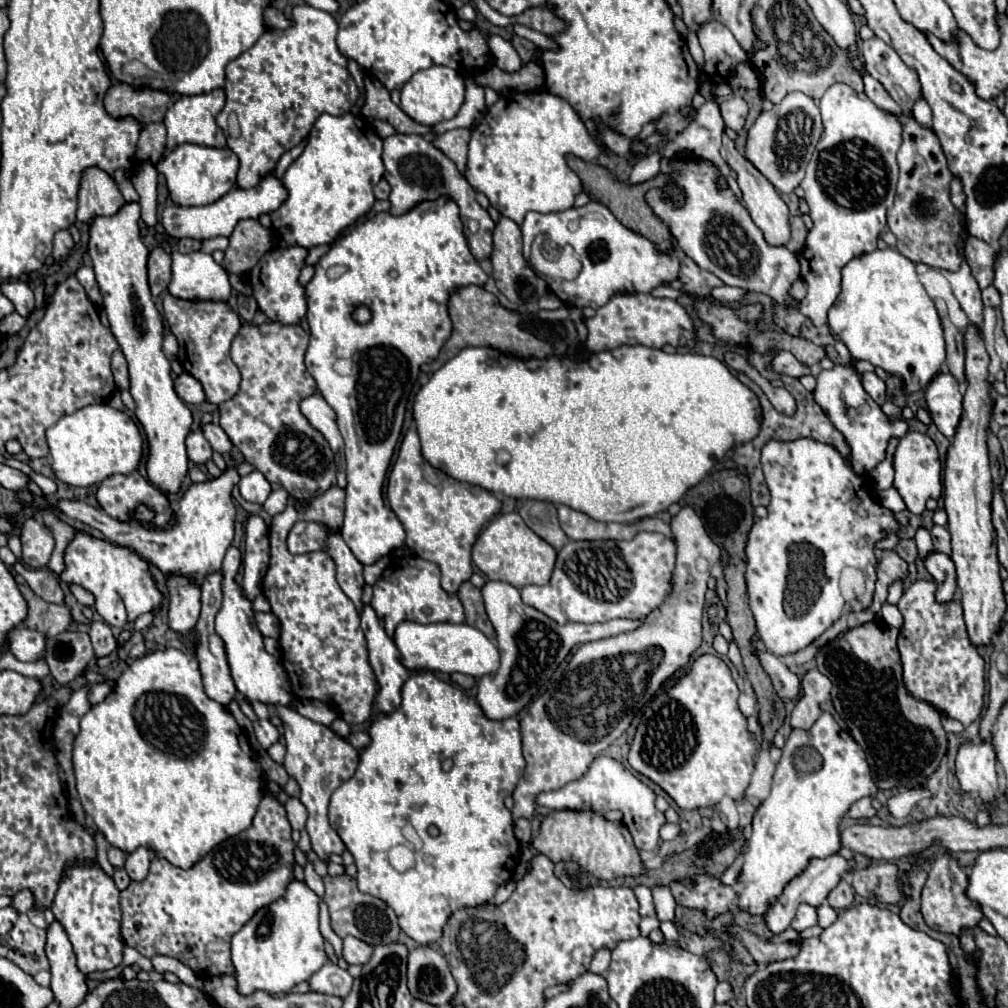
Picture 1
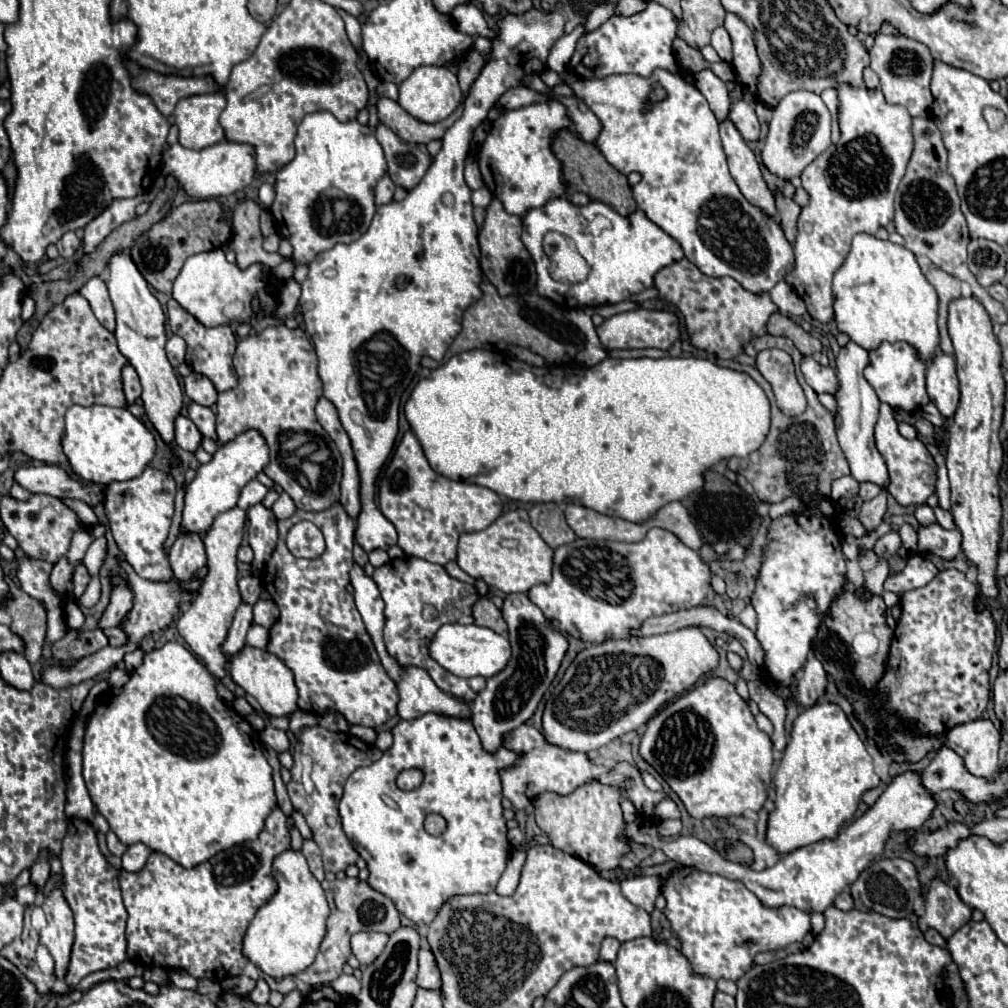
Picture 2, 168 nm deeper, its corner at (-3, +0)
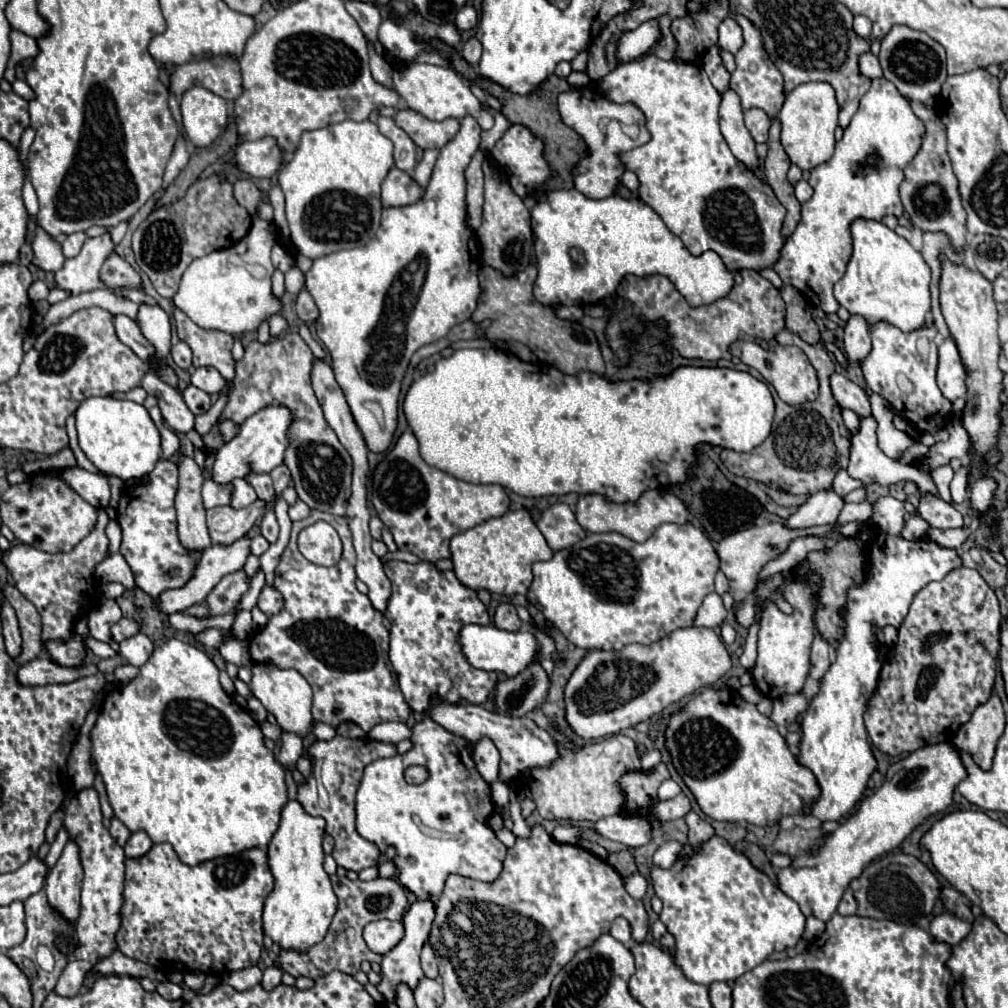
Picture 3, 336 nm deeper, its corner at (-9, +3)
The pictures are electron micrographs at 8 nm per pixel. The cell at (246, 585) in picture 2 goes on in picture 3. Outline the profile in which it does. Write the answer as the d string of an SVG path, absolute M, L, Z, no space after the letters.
M241 611L231 627L231 631L235 633L235 637L239 639L249 639L251 633L253 633L253 627L251 627L251 611Z

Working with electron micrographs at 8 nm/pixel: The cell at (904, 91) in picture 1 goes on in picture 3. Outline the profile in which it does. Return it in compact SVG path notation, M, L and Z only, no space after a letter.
M895 25L881 41L879 63L883 69L883 77L889 79L907 101L919 101L927 109L935 107L941 93L941 85L947 79L945 49L935 39L931 39L923 31L915 31L905 25Z

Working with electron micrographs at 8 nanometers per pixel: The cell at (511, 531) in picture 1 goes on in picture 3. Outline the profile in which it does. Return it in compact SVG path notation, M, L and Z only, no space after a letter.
M527 509L509 511L503 517L489 519L455 535L451 539L451 553L455 565L453 571L463 585L475 591L487 589L501 595L527 595L533 583L533 563L549 561L553 557L553 549L547 545Z

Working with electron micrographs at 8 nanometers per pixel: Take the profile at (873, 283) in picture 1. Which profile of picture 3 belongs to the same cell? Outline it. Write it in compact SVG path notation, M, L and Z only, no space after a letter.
M857 219L851 225L853 235L853 257L847 265L845 275L835 283L835 299L843 305L851 315L861 315L869 325L885 321L895 325L901 331L915 331L927 327L927 315L931 313L931 269L925 263L923 255L911 247L911 243L899 237L895 231L887 229L879 221L865 221Z

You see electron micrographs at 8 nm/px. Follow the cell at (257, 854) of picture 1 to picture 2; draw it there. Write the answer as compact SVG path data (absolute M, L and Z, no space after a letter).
M275 808L265 820L265 828L255 842L243 842L229 850L219 852L211 860L185 870L169 856L161 852L153 852L147 858L147 864L139 872L119 872L119 882L123 890L123 902L129 912L127 918L127 958L147 968L165 968L165 970L185 970L193 978L209 978L223 980L231 976L243 974L245 964L249 962L243 956L243 936L247 932L249 922L263 902L275 894L275 880L271 878L271 862L277 854L291 846L287 818L281 808Z

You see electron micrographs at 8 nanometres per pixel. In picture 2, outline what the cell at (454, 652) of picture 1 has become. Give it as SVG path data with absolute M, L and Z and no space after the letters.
M445 624L445 626L441 626L429 644L429 652L445 670L449 670L461 678L471 678L471 676L491 678L491 676L499 674L511 658L509 640L505 636L501 636L489 628L481 628L477 624L469 624L469 626Z

